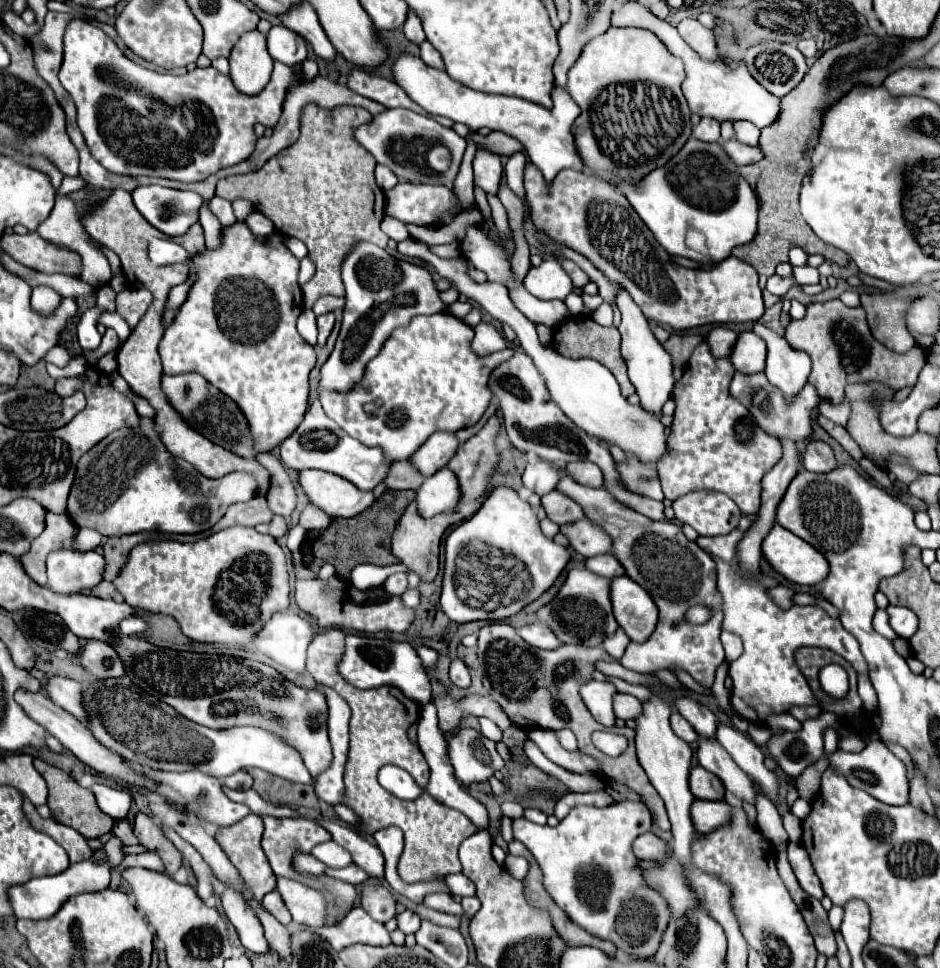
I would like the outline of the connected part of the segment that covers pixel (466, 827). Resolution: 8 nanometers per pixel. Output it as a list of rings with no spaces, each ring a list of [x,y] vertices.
[[[334,628],[318,633],[307,649],[306,671],[316,679],[318,685],[332,687],[338,695],[342,695],[350,709],[350,751],[344,771],[344,805],[350,807],[358,819],[358,829],[362,833],[376,833],[382,827],[396,825],[404,833],[404,851],[398,861],[398,875],[406,883],[422,883],[432,879],[442,879],[448,873],[460,873],[460,861],[458,861],[458,847],[460,843],[476,833],[478,829],[470,823],[466,815],[460,815],[460,811],[452,811],[450,807],[444,807],[436,803],[430,795],[420,795],[414,801],[402,801],[382,789],[378,785],[378,769],[384,765],[396,765],[406,769],[414,781],[424,789],[430,777],[428,763],[420,751],[418,745],[408,743],[406,729],[408,723],[418,721],[418,705],[406,701],[407,698],[395,687],[378,687],[372,691],[360,691],[348,683],[336,673],[336,663],[340,661],[340,655],[344,653],[343,629]]]

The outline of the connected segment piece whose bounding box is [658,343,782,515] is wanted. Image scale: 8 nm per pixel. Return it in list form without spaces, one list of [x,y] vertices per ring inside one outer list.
[[[706,343],[694,349],[682,379],[672,391],[676,411],[666,439],[668,451],[658,461],[658,475],[664,497],[670,501],[688,491],[714,489],[726,493],[742,515],[756,515],[760,507],[760,479],[778,463],[782,447],[774,435],[758,427],[742,403],[736,403],[736,399],[728,395],[732,375],[732,363],[712,357]]]

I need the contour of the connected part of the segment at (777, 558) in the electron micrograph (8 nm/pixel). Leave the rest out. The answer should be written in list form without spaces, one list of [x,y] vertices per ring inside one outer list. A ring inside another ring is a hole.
[[[778,523],[764,539],[762,555],[776,573],[794,585],[816,585],[828,575],[826,559]]]

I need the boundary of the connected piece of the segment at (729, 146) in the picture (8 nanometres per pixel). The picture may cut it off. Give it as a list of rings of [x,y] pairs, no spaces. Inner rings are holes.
[[[724,141],[720,143],[722,149],[726,151],[726,155],[734,161],[736,167],[740,165],[750,165],[750,163],[756,163],[762,159],[760,155],[760,149],[758,147],[748,147],[748,145],[742,145],[738,141]]]

